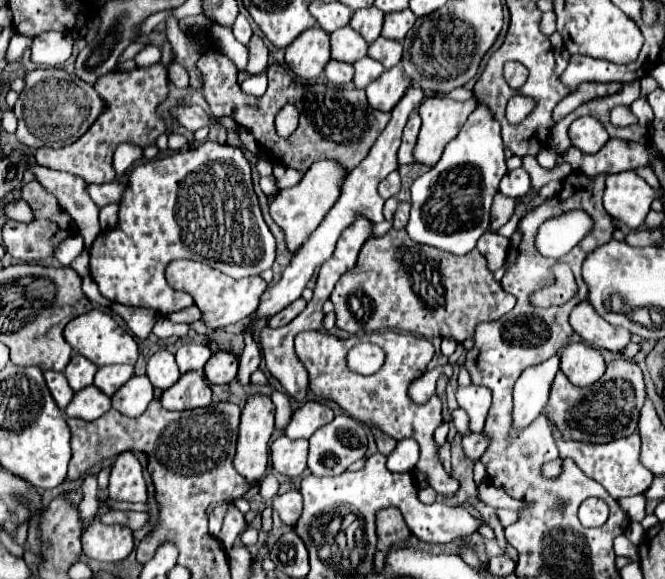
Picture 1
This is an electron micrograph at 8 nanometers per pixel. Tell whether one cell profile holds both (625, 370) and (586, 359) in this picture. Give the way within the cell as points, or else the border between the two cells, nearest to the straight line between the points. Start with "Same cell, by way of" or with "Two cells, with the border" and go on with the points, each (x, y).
Two cells, with the border (560, 370), (564, 372), (564, 375), (568, 377), (568, 381), (571, 381), (572, 385), (576, 385), (576, 387), (589, 387), (602, 378), (608, 361)

